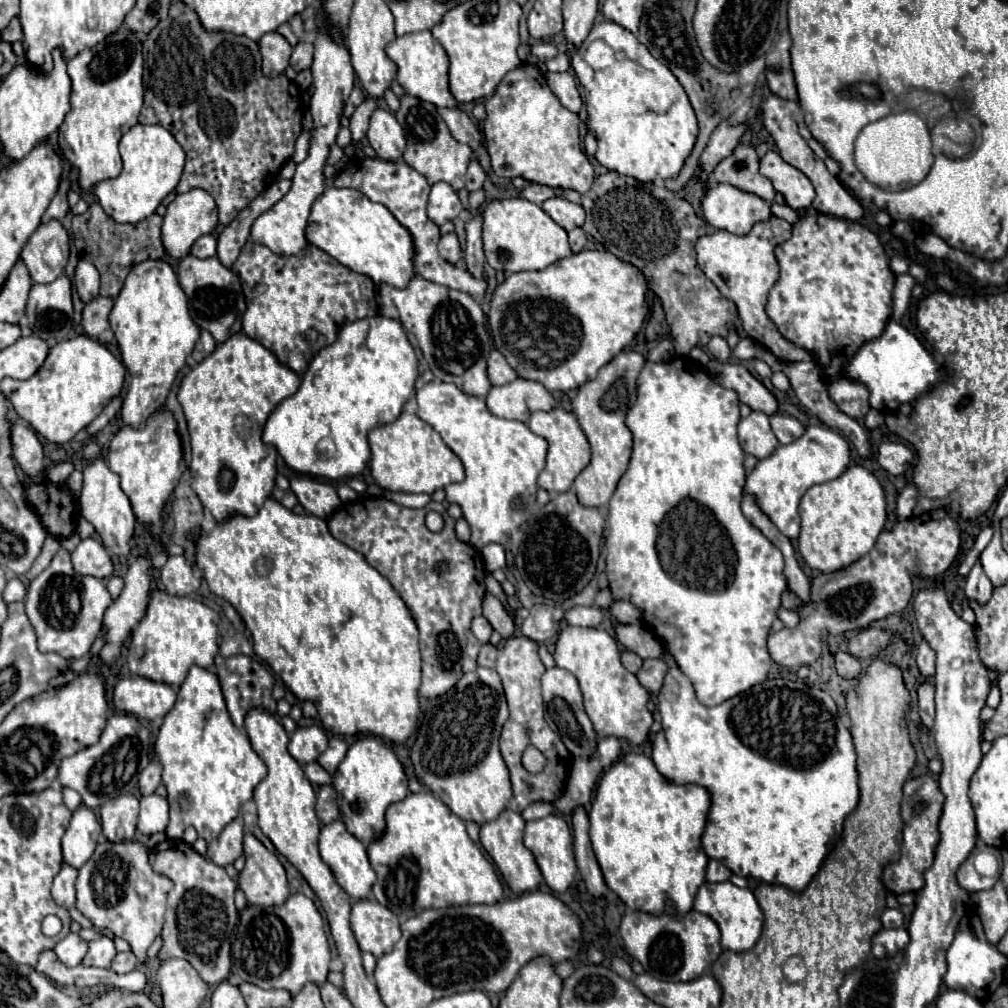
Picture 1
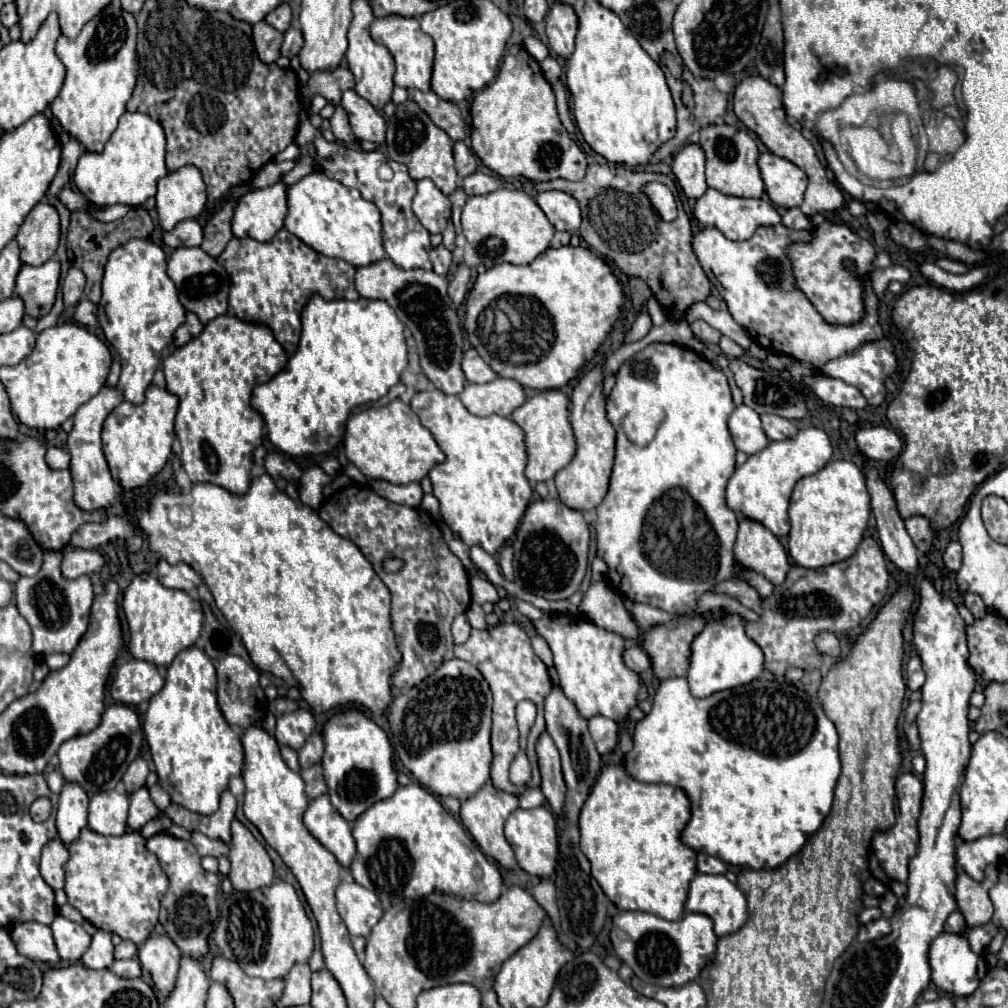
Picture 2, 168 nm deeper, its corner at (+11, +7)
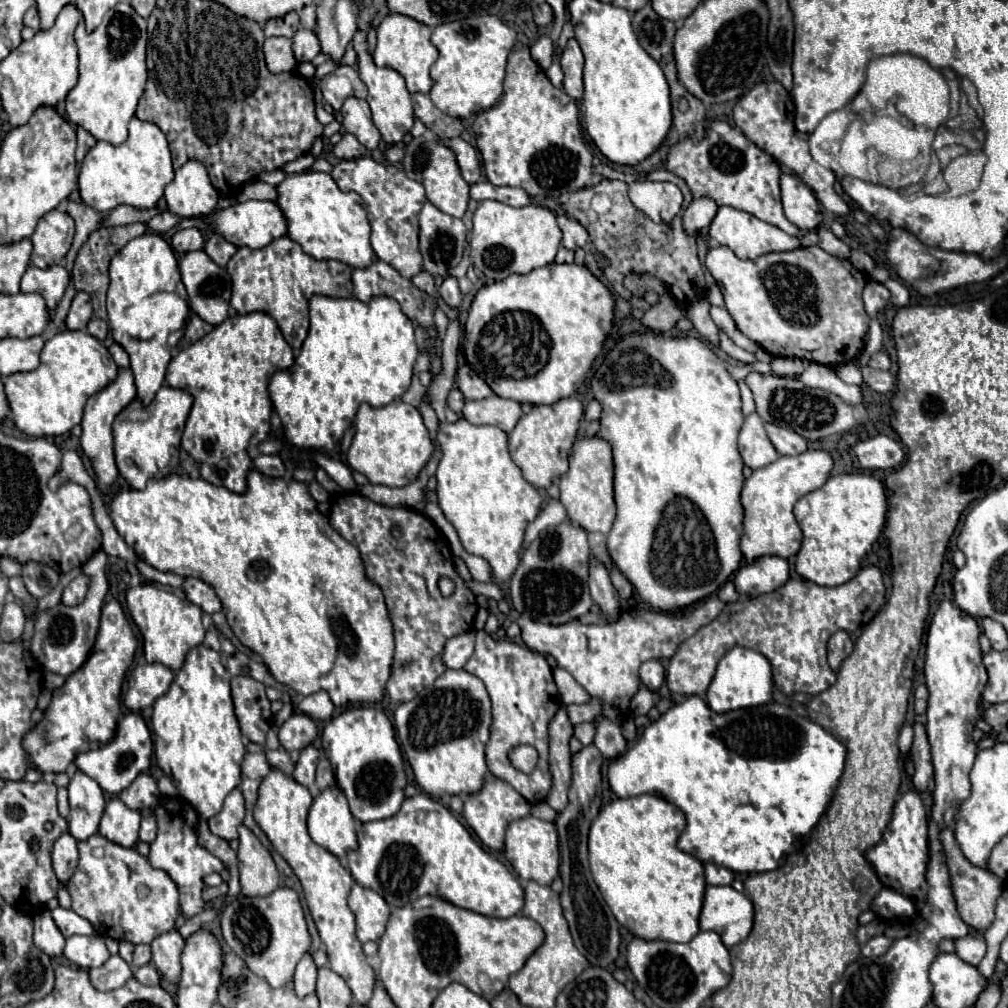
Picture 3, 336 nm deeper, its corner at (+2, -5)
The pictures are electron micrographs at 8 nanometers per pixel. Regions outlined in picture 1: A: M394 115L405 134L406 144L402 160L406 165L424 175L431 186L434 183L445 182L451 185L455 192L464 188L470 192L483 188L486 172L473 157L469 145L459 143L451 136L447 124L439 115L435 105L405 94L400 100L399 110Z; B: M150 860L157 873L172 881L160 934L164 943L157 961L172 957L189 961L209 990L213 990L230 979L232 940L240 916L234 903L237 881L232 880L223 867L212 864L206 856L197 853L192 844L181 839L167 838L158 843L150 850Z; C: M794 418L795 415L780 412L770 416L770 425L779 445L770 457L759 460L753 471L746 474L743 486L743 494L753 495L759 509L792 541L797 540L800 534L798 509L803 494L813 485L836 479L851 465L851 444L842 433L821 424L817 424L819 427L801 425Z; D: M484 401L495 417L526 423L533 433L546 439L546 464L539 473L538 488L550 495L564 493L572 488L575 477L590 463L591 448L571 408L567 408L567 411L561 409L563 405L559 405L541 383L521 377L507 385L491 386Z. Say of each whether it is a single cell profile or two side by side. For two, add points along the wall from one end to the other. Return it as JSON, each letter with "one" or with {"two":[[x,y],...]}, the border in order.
{"A":{"two":[[473,157],[468,163],[465,172],[466,187]]},"B":"one","C":{"two":[[806,425],[802,434],[795,440],[788,444],[779,445]]},"D":{"two":[[558,405],[548,410],[536,410],[528,418],[527,423]]}}

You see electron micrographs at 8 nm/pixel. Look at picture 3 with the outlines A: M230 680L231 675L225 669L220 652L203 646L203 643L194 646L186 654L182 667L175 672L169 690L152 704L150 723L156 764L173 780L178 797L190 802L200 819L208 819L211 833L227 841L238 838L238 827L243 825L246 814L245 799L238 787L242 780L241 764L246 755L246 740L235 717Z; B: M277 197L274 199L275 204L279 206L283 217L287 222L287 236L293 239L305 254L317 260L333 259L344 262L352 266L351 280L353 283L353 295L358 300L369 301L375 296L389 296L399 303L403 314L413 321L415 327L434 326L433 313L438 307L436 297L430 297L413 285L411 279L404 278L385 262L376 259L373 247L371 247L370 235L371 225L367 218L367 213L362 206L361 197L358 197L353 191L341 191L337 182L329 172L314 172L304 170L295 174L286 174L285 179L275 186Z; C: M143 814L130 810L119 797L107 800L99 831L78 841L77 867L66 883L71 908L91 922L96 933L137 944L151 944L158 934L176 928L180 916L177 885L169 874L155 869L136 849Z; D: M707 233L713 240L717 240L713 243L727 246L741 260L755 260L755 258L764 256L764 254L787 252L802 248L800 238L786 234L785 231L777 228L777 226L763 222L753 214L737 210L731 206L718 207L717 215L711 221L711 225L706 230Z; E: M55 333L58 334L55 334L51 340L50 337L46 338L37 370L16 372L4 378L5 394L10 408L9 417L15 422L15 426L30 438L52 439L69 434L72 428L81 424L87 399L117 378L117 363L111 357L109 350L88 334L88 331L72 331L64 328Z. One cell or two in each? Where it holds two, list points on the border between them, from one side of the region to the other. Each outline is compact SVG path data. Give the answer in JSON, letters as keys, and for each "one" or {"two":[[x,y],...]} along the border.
{"A":{"two":[[237,787],[225,797],[220,809],[208,819]]},"B":{"two":[[375,258],[364,267],[352,268]]},"C":{"two":[[97,833],[119,845],[135,847]]},"D":"one","E":"one"}

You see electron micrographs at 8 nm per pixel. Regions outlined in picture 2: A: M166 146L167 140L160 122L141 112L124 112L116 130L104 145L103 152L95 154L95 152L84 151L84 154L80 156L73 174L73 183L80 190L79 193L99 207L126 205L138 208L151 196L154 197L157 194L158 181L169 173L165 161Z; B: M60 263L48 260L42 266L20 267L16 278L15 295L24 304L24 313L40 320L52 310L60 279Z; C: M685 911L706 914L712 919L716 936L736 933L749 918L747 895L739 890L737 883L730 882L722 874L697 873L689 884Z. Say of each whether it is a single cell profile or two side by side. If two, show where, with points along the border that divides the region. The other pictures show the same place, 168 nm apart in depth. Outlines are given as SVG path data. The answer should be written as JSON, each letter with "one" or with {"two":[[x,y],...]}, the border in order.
{"A":"one","B":"one","C":"one"}

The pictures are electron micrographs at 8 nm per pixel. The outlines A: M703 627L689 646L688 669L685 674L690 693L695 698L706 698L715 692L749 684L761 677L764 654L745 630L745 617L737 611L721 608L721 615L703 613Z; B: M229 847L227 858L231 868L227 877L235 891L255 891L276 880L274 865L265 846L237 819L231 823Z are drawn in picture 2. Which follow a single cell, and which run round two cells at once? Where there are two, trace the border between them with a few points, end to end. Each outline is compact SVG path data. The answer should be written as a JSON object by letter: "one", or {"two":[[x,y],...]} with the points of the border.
{"A":"one","B":"one"}

